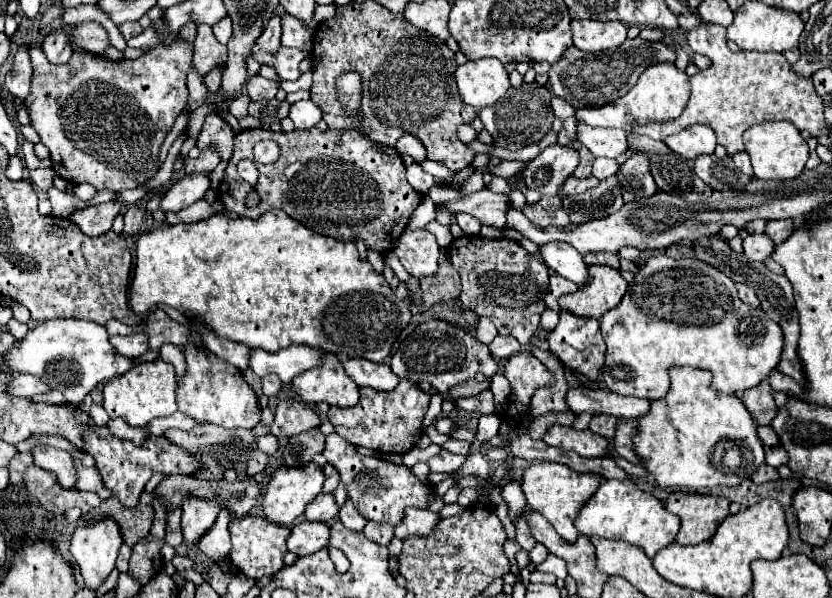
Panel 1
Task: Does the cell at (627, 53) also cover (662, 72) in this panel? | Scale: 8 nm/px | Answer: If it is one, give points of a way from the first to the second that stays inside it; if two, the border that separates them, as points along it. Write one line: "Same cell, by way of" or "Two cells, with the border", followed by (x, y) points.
Two cells, with the border (607, 104), (627, 94), (648, 66), (656, 65), (656, 62), (674, 63)

